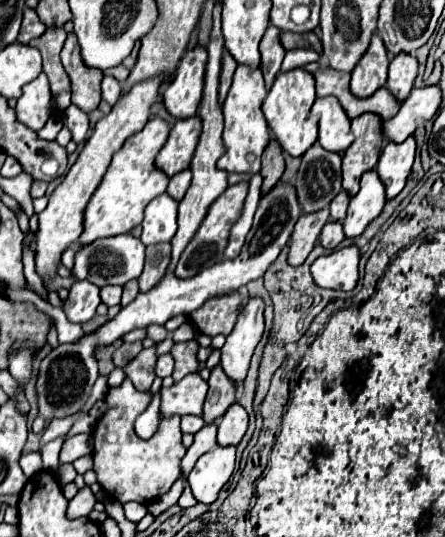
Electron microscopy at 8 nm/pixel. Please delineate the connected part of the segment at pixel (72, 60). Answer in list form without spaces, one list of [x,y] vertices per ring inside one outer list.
[[[70,33],[64,43],[62,65],[70,77],[72,103],[78,109],[82,109],[84,113],[94,111],[100,103],[102,71],[88,71],[88,67],[84,67],[84,63],[80,63],[80,45],[76,43],[74,33]]]

